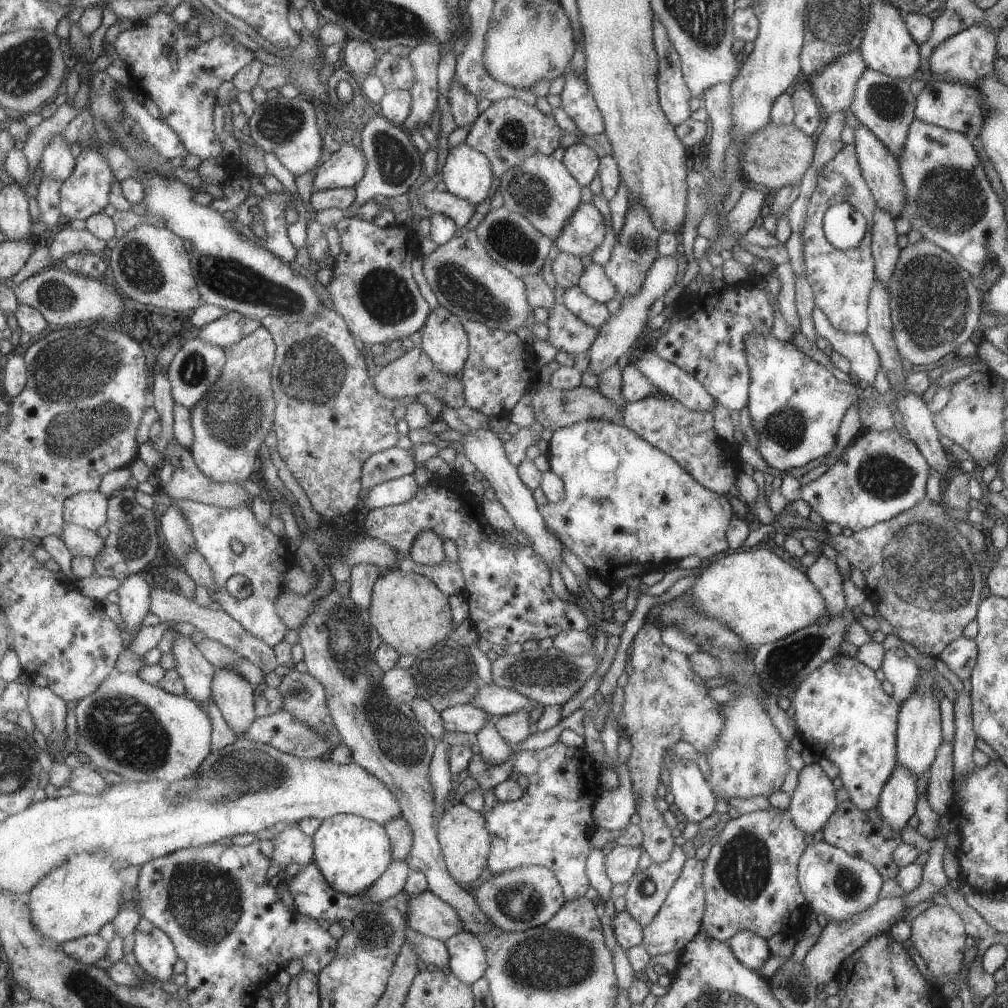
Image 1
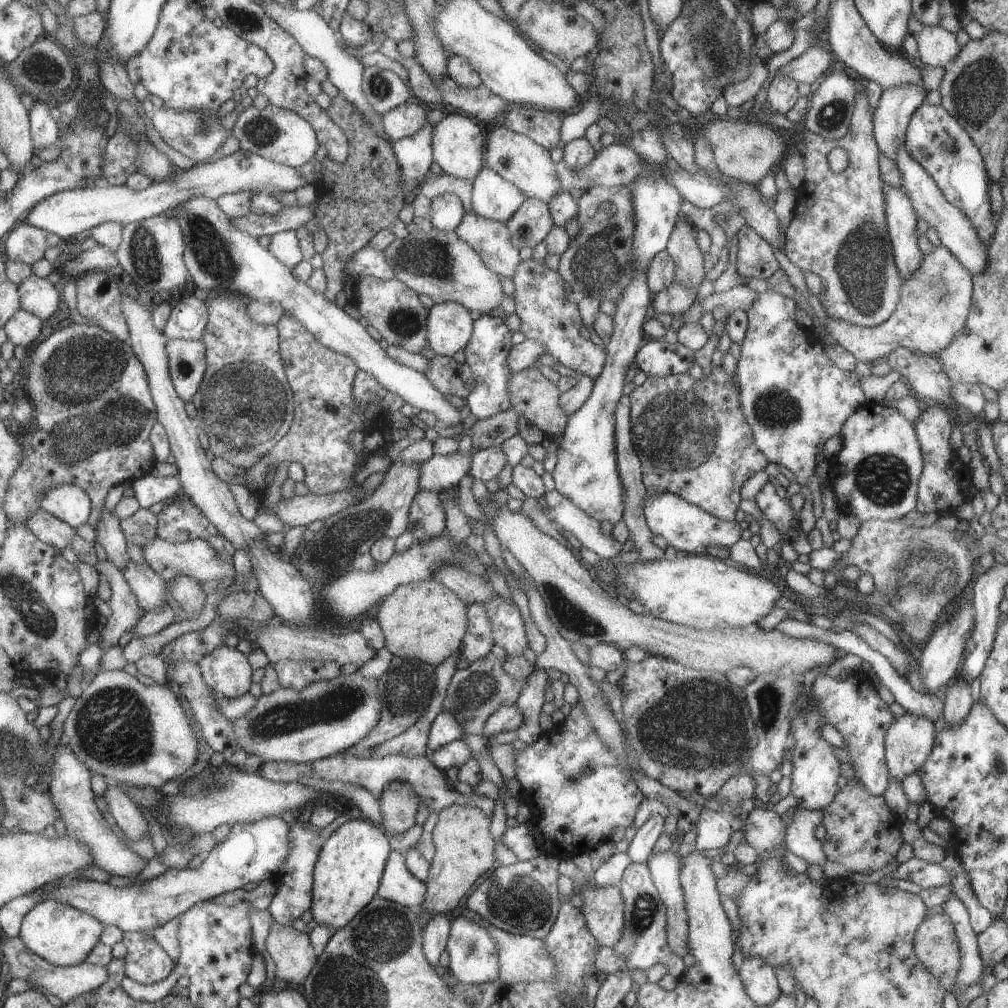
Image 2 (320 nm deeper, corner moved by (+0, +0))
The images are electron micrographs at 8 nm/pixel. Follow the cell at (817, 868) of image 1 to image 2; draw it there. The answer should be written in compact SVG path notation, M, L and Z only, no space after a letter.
M796 807L796 811L788 818L784 845L786 850L803 858L807 864L822 867L826 856L823 854L821 841L813 835L813 827L822 824L822 810L807 810Z

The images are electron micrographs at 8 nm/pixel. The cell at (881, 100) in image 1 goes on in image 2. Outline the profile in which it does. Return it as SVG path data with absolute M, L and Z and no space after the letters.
M903 146L896 150L896 157L893 161L901 175L900 188L905 191L907 196L909 195L915 214L922 218L929 227L936 230L941 246L953 254L972 275L982 273L988 262L988 245L980 241L975 227L972 226L968 218L956 206L945 200L943 193L937 188L927 171L921 168L914 158L911 158Z

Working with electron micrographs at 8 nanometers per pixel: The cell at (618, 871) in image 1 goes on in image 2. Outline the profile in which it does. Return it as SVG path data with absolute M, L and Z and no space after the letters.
M664 812L653 813L636 830L635 835L626 848L627 856L633 863L645 863L652 854L652 848L659 834L663 832Z

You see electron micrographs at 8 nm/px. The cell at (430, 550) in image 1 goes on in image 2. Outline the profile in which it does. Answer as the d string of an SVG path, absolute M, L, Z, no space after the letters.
M419 489L408 508L408 530L414 540L429 540L445 533L446 522L444 506L435 491Z

